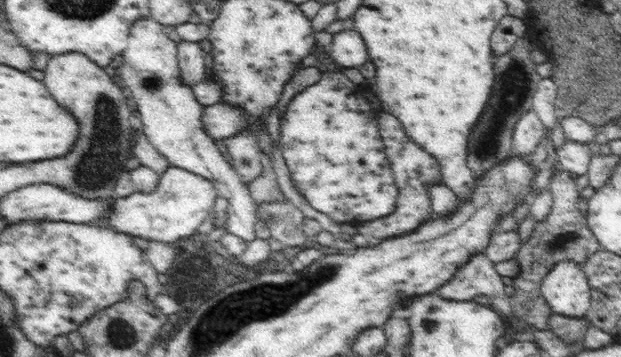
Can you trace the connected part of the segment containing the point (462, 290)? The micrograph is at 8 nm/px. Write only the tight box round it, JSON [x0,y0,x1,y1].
[435,252,506,301]

